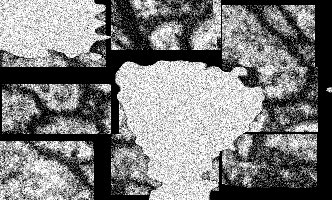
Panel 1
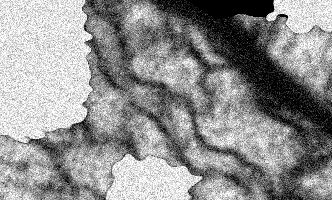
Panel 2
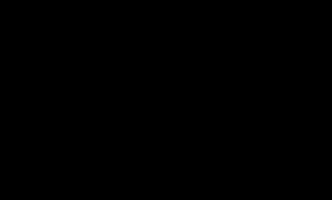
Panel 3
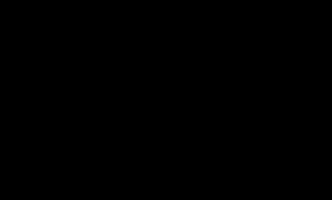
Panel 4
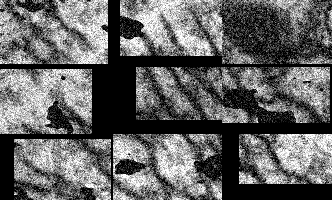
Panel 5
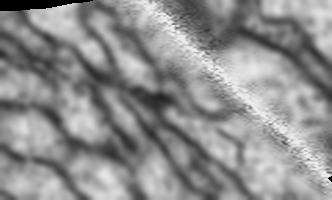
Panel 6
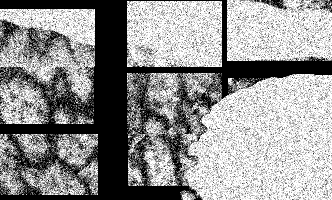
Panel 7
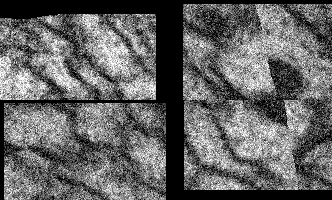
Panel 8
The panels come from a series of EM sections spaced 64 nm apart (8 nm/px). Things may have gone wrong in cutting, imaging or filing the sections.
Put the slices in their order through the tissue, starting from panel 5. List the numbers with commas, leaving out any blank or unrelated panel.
5, 6, 7, 1, 2, 8

